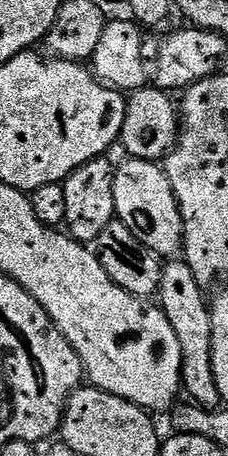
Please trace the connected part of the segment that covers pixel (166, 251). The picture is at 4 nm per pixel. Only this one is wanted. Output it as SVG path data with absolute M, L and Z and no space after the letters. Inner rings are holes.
M133 158L123 159L123 164L119 163L114 170L114 185L112 186L112 198L114 199L114 214L117 223L128 226L128 230L132 230L132 234L136 234L136 238L140 238L140 242L144 242L144 246L148 246L156 253L156 255L163 258L174 258L182 252L182 215L180 214L180 206L176 202L176 194L172 190L172 186L166 177L165 167L161 163L152 160L135 160Z

